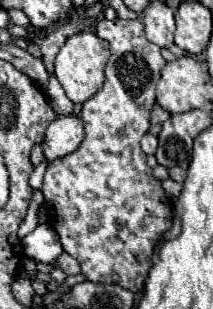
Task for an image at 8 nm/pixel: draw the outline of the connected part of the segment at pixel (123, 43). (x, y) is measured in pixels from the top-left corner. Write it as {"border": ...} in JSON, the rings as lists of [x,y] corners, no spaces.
{"border":[[[101,19],[95,33],[109,43],[111,51],[111,57],[105,65],[105,83],[81,105],[81,111],[77,113],[85,127],[83,143],[67,157],[49,163],[41,191],[45,195],[49,213],[55,219],[51,227],[57,231],[65,253],[79,261],[81,273],[89,281],[117,283],[137,293],[145,287],[145,279],[153,267],[151,255],[157,241],[171,227],[171,203],[161,187],[161,181],[153,177],[153,169],[147,165],[147,155],[139,145],[141,137],[149,131],[151,125],[149,119],[155,105],[155,87],[159,73],[165,67],[165,59],[161,57],[161,49],[147,41],[143,23],[139,19]]]}

